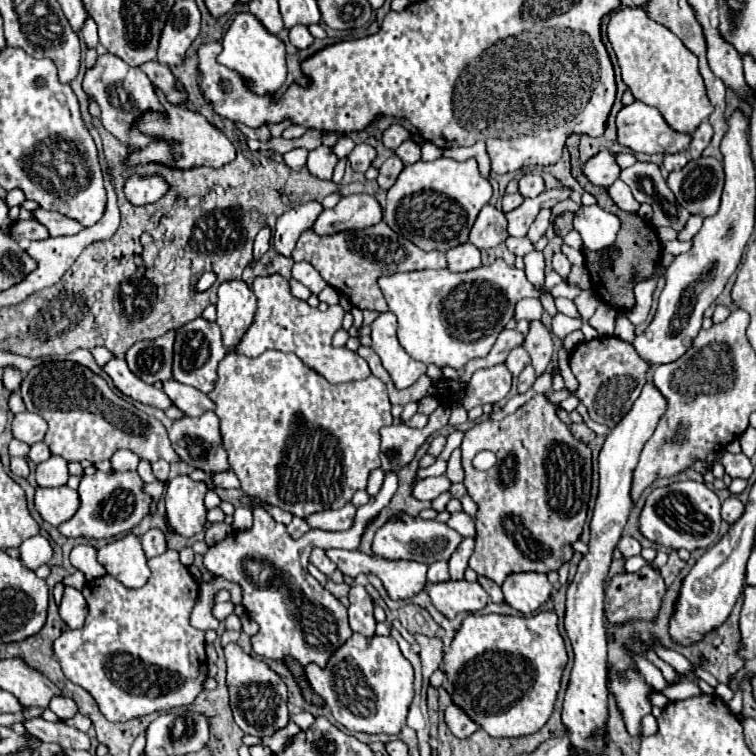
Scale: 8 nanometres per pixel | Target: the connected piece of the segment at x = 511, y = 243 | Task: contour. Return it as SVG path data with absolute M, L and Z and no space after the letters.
M507 237L505 239L505 245L517 257L523 257L523 255L527 255L533 249L533 243L527 237Z

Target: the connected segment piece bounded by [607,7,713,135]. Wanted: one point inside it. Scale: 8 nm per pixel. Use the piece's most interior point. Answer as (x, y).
(658, 70)

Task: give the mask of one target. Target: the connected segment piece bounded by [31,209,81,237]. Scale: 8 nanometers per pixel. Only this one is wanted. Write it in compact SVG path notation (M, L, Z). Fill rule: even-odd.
M35 209L31 211L33 219L37 219L41 225L47 227L51 237L59 237L59 235L75 235L81 231L81 225L57 211L45 211L45 209Z

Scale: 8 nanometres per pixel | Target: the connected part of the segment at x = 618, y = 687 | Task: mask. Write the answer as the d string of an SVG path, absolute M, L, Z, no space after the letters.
M625 671L623 677L613 677L609 687L617 697L627 731L635 737L641 737L641 719L651 713L651 705L647 701L651 687L643 683L635 671Z

